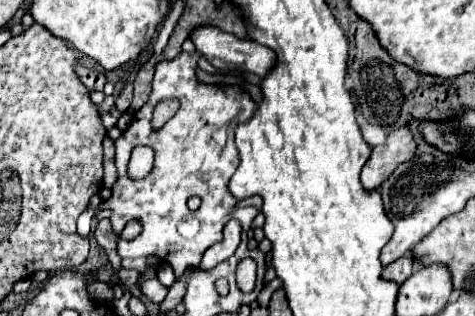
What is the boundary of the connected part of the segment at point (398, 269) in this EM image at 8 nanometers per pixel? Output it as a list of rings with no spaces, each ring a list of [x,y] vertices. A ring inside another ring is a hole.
[[[400,257],[394,263],[390,263],[390,265],[384,267],[382,277],[390,279],[390,281],[396,281],[396,283],[404,283],[412,275],[414,267],[416,267],[414,265],[414,257]]]

